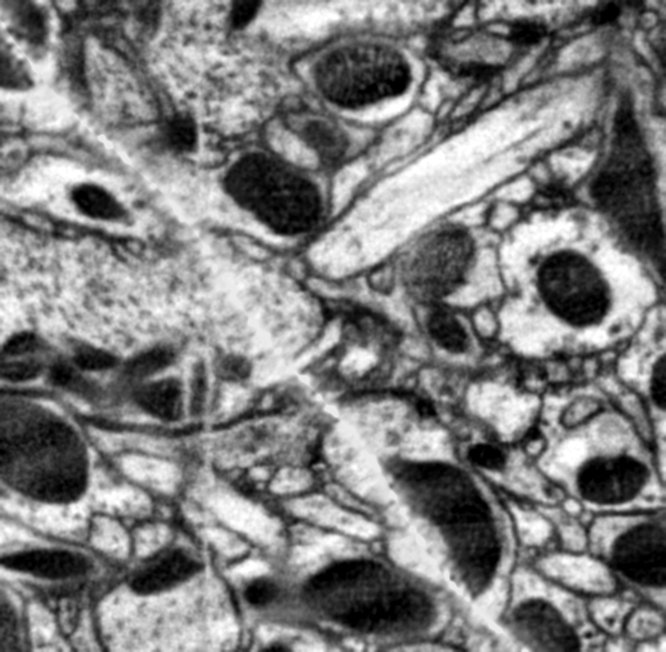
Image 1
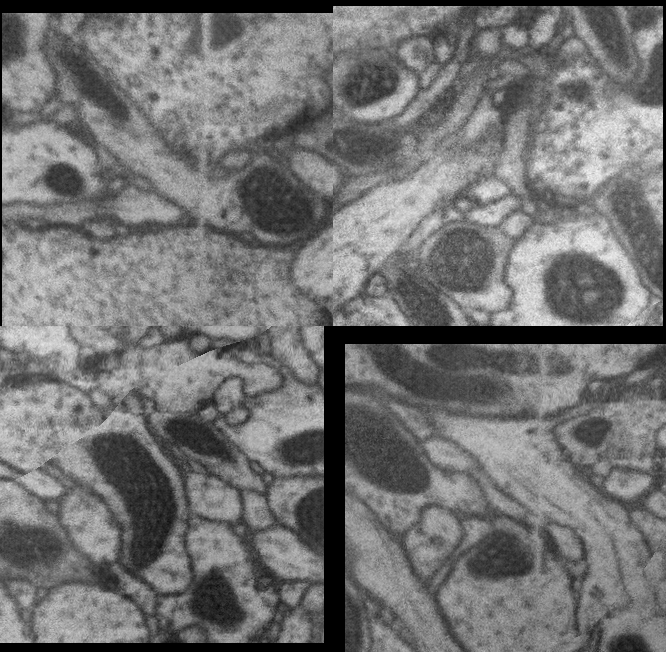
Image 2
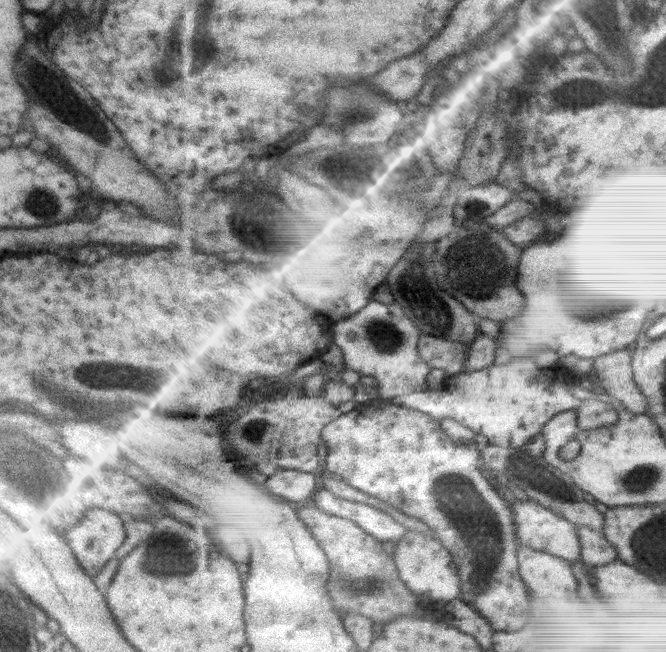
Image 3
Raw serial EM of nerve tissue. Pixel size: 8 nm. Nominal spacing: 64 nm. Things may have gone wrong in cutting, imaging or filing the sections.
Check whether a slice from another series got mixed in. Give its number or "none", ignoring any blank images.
none

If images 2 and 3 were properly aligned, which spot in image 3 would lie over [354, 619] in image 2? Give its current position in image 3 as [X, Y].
[20, 624]

